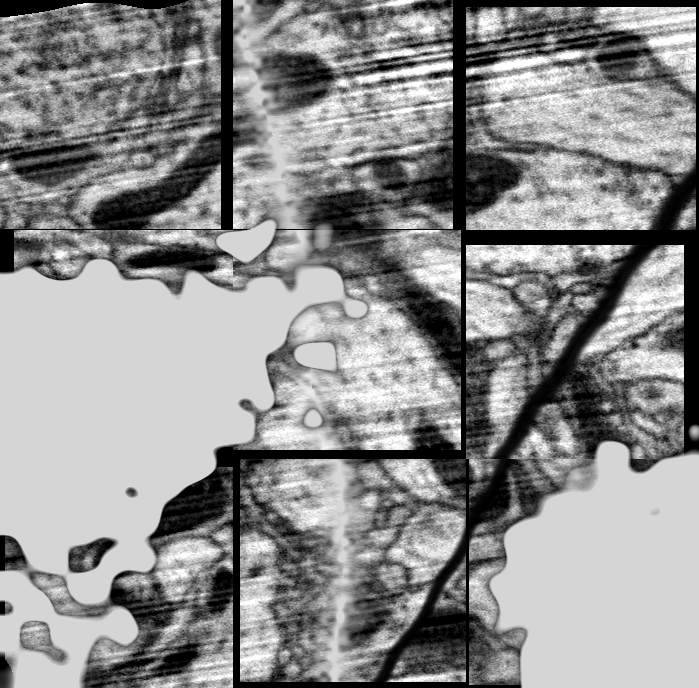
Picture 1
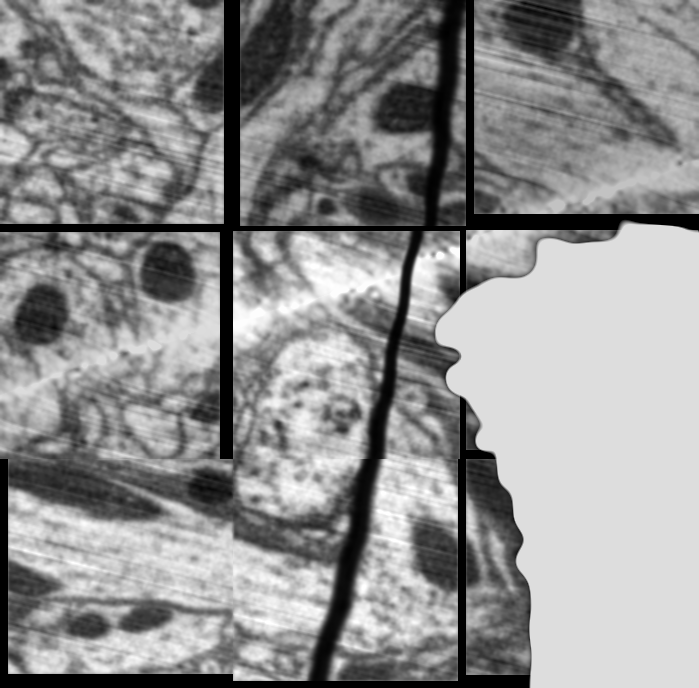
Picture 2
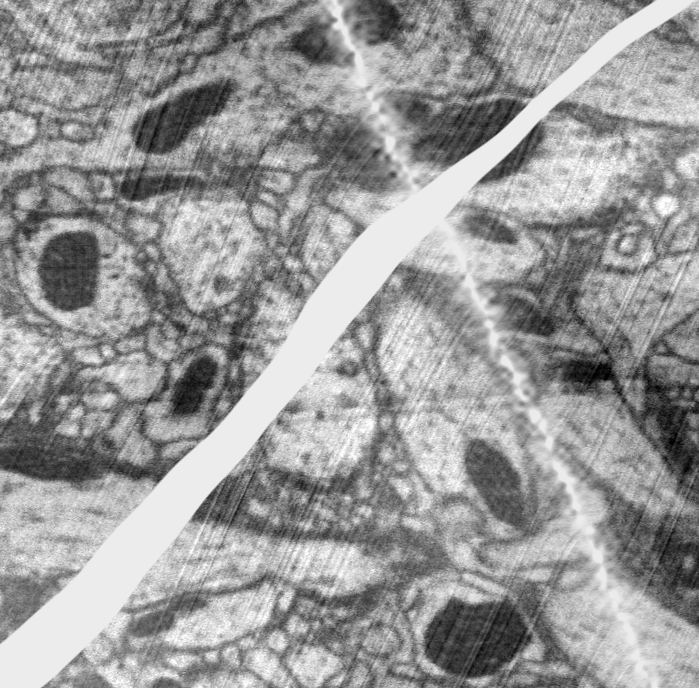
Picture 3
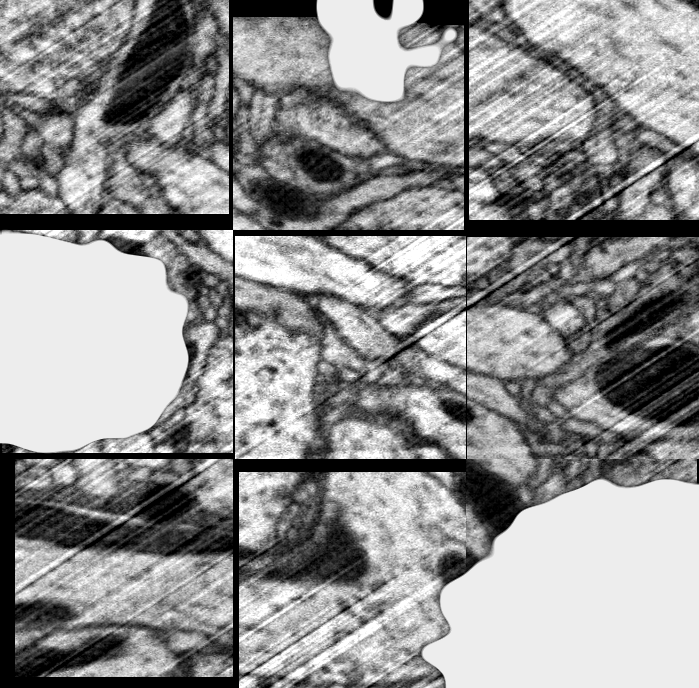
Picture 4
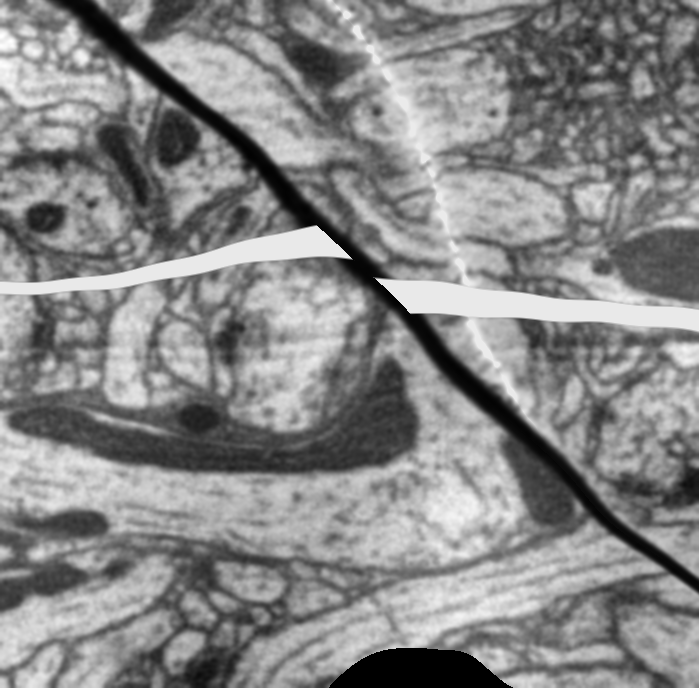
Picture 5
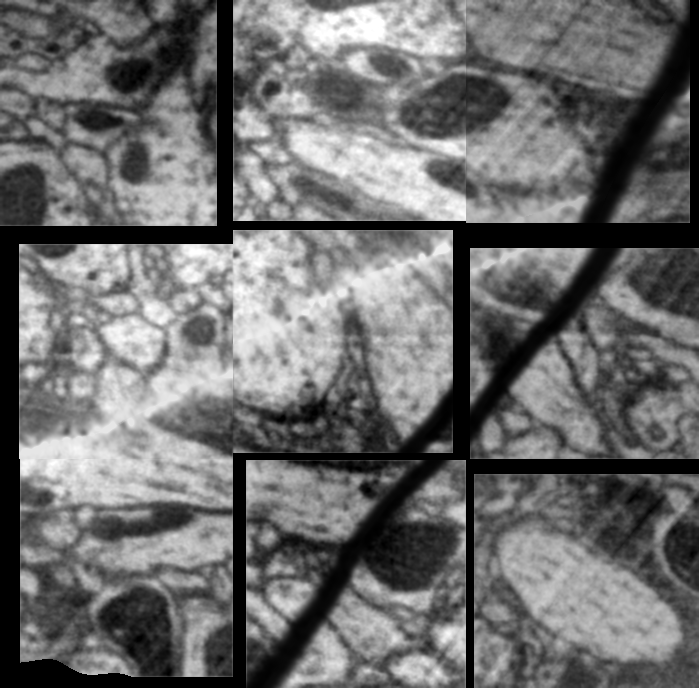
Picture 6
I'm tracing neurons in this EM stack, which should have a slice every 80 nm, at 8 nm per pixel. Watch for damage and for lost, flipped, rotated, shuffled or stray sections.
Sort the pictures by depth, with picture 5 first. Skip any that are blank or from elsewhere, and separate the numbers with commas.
5, 4, 2, 6, 3, 1

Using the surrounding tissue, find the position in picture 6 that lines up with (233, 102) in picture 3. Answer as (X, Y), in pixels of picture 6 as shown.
(208, 54)

